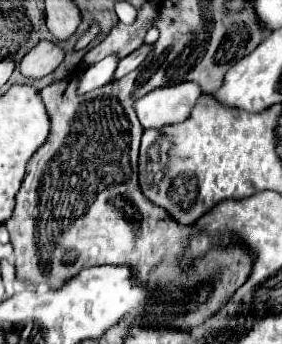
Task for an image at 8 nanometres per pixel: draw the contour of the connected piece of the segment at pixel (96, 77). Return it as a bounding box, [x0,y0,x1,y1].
[80,55,120,93]

